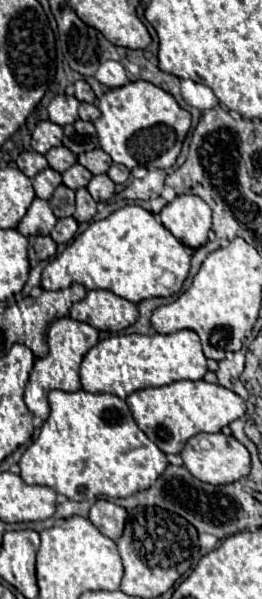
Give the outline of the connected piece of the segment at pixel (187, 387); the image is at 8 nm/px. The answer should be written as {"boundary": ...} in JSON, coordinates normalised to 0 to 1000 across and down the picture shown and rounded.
{"boundary":[[[691,634],[615,648],[553,648],[523,651],[485,664],[485,674],[508,688],[523,711],[561,725],[576,738],[630,758],[691,758],[714,735],[767,725],[767,721],[844,721],[889,701],[935,691],[935,671],[897,654],[836,644],[798,641],[782,634]]]}

